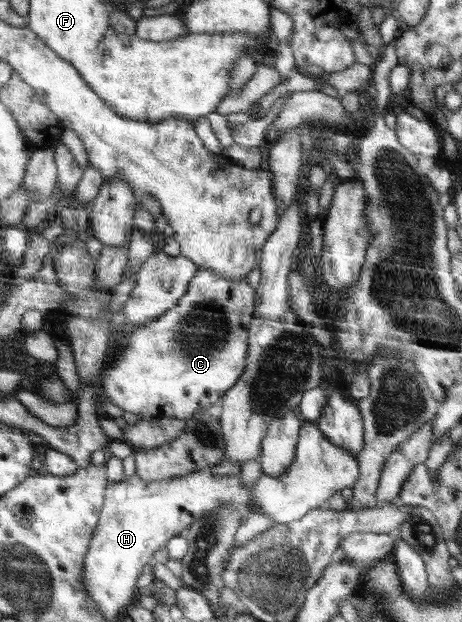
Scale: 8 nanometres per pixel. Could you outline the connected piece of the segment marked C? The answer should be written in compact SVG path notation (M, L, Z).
M199 268L196 276L189 282L188 292L185 293L185 296L178 301L178 304L173 309L168 310L163 316L159 316L154 322L141 324L134 330L127 332L125 336L123 336L123 342L115 348L115 352L113 352L113 354L106 354L104 363L102 363L100 371L98 371L99 383L97 384L99 386L99 394L104 395L110 403L122 409L124 412L138 414L142 419L166 417L186 420L198 413L200 409L209 409L237 385L238 380L241 379L242 372L245 372L248 367L250 345L249 329L256 313L258 298L257 290L252 290L252 288L248 286L246 277L238 280L226 279L210 269Z

